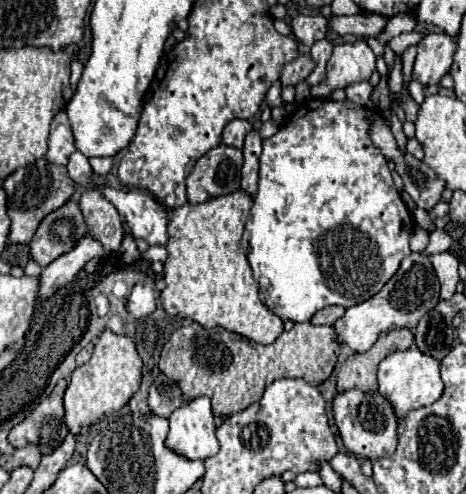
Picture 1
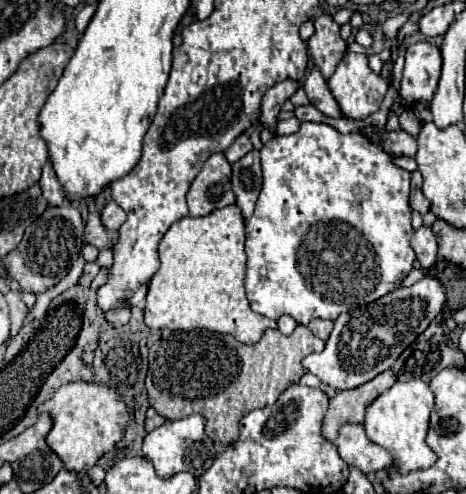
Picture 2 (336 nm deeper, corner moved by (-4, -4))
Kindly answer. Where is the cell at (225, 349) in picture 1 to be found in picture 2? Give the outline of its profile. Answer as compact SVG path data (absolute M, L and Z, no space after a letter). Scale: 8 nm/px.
M297 325L297 329L293 331L293 335L283 335L279 329L269 329L263 337L261 337L261 341L259 343L255 343L255 345L245 345L245 343L239 343L235 337L231 337L231 335L221 335L221 333L213 333L213 331L173 331L171 335L167 335L167 337L163 337L163 339L159 339L157 343L153 343L151 345L151 349L149 349L149 371L147 371L147 379L145 379L145 389L147 389L147 395L149 395L149 405L161 415L161 417L165 417L165 419L169 419L169 421L175 421L175 419L183 419L183 417L187 417L187 415L193 415L193 413L199 413L199 415L203 415L205 417L205 433L211 437L211 441L213 443L221 443L221 445L231 445L231 443L235 443L237 439L239 439L239 421L243 419L243 415L247 415L249 411L253 411L253 409L263 409L265 405L273 405L275 401L277 401L277 397L289 387L289 385L293 385L293 383L297 383L299 379L301 379L301 375L305 373L305 369L303 369L303 365L301 365L301 359L305 357L305 355L309 355L309 353L319 353L321 349L325 347L325 341L321 341L319 337L315 337L307 327L303 327L303 325Z

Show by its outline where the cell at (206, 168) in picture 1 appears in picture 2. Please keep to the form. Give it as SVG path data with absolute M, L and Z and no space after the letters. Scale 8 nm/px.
M223 153L211 155L187 191L187 207L191 217L209 215L215 209L235 203L231 191L231 165Z

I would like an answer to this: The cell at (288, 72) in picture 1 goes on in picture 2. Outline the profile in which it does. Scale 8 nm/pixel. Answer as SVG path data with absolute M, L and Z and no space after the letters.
M285 79L277 85L273 85L265 95L263 95L263 101L261 101L261 113L259 113L259 123L263 125L263 129L275 133L275 125L277 125L277 117L279 117L279 111L281 111L281 105L297 91L299 83L297 81L291 81L291 79Z

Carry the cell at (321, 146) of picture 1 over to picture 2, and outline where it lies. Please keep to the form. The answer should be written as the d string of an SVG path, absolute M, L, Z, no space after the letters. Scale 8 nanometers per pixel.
M301 123L297 133L291 135L275 135L269 139L261 149L261 165L263 165L263 189L255 205L255 213L245 225L245 253L247 255L245 273L245 291L249 305L255 313L277 319L279 315L291 315L297 323L307 325L311 319L321 317L335 321L339 313L355 311L357 307L363 307L371 301L377 301L379 297L391 293L401 285L401 281L409 275L415 261L415 251L409 245L409 239L413 235L411 227L411 207L409 207L409 183L411 173L397 167L393 163L393 157L381 151L375 143L371 143L361 133L349 133L341 135L331 125L325 123Z

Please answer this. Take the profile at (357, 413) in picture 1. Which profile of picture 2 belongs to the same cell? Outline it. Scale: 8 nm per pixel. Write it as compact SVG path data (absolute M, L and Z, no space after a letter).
M343 425L339 429L339 437L335 441L339 457L347 463L357 467L361 473L377 473L391 465L391 453L375 443L371 443L365 435L363 425Z

